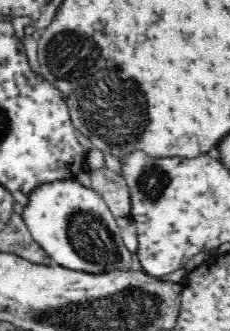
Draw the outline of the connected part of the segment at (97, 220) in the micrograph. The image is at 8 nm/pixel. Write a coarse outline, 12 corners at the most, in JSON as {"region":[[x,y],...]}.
{"region":[[77,181],[29,196],[32,237],[69,271],[135,270],[101,194]]}

